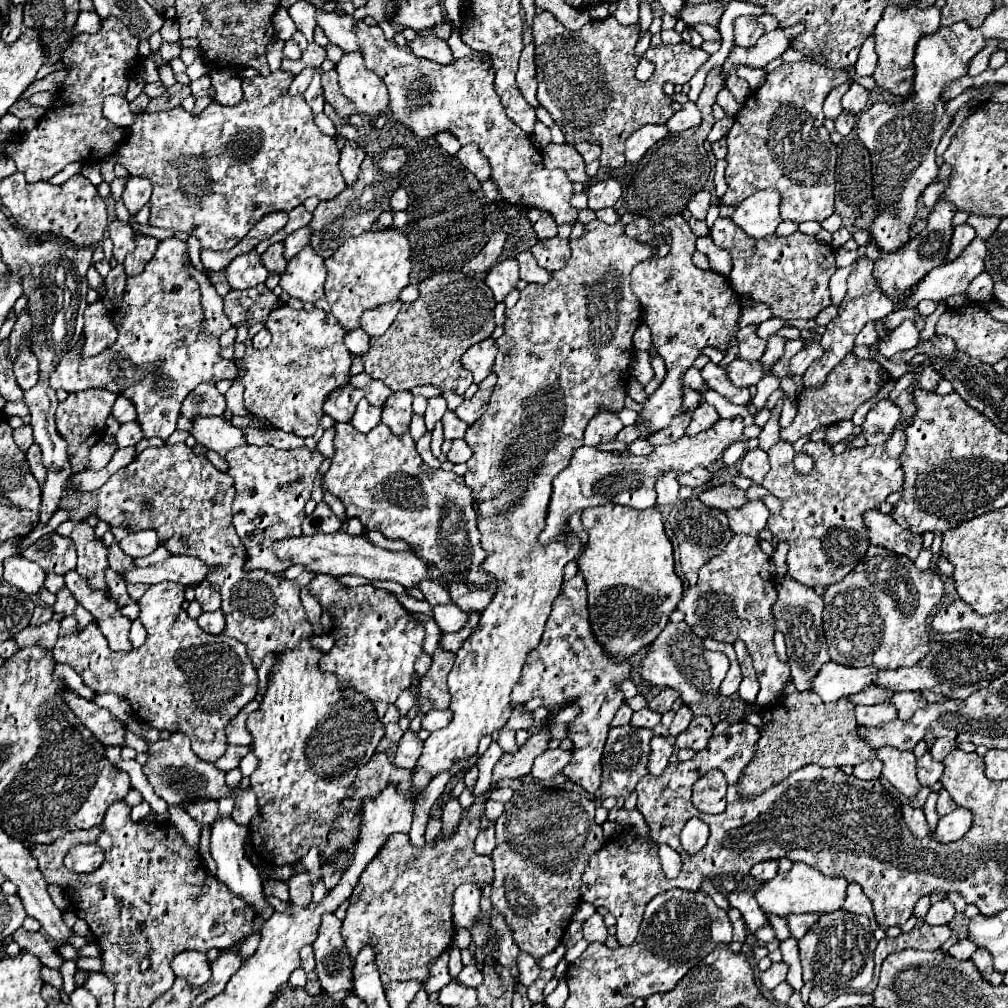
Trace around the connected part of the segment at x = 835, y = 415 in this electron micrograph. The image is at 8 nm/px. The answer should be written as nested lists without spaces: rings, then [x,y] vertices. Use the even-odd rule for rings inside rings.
[[[849,351],[845,355],[845,359],[831,369],[831,373],[827,375],[823,385],[801,391],[801,395],[797,397],[797,401],[799,401],[797,415],[789,427],[781,429],[781,439],[795,443],[799,437],[809,435],[813,429],[817,429],[821,425],[833,425],[837,421],[851,419],[855,409],[879,391],[877,379],[879,379],[879,363],[875,363],[871,359],[859,359],[853,351]]]

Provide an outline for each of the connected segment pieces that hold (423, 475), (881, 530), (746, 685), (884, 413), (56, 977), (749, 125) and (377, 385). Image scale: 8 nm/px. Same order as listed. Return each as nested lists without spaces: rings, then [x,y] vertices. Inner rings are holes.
[[[335,423],[335,453],[331,459],[329,471],[323,475],[323,491],[341,499],[347,509],[347,517],[359,517],[365,529],[377,529],[387,539],[405,539],[415,547],[415,553],[427,563],[443,571],[447,583],[491,583],[491,575],[479,571],[479,563],[485,559],[483,549],[479,547],[479,531],[475,525],[473,497],[471,489],[465,485],[465,479],[453,471],[431,469],[419,459],[413,439],[407,435],[403,439],[391,435],[389,427],[379,423],[371,433],[363,435],[355,431],[349,423]]]
[[[867,511],[865,521],[873,545],[885,547],[899,555],[907,555],[909,559],[915,559],[923,549],[923,535],[915,535],[903,529],[891,515],[883,515],[879,511]]]
[[[737,641],[733,647],[735,647],[737,659],[739,659],[741,671],[743,671],[743,681],[741,681],[737,693],[739,693],[739,697],[741,697],[745,703],[753,703],[753,701],[755,701],[755,695],[757,695],[757,691],[759,691],[759,683],[757,683],[755,669],[753,669],[753,665],[751,665],[751,657],[747,655],[743,641]]]
[[[889,399],[877,401],[869,409],[865,423],[861,425],[867,443],[871,443],[871,445],[885,443],[887,435],[891,435],[891,427],[895,427],[897,421],[899,421],[899,407]]]
[[[43,965],[43,967],[41,967],[41,977],[43,977],[45,983],[51,983],[51,985],[57,987],[59,991],[63,989],[63,979],[61,979],[61,973],[59,973],[57,969],[51,969],[51,967]]]
[[[803,59],[797,63],[783,63],[771,73],[767,73],[767,79],[763,87],[759,87],[755,93],[751,93],[745,101],[745,107],[735,117],[735,123],[727,135],[727,193],[723,195],[721,203],[725,205],[737,205],[755,191],[761,189],[777,189],[781,193],[781,217],[785,221],[823,221],[827,219],[833,209],[835,199],[835,161],[837,151],[835,145],[829,139],[827,129],[823,127],[823,111],[821,105],[825,97],[831,93],[833,87],[849,81],[849,71],[845,69],[827,69],[821,63]]]
[[[359,373],[359,375],[353,375],[351,377],[351,385],[361,389],[367,397],[367,401],[375,407],[383,407],[385,401],[389,399],[389,395],[393,393],[387,385],[383,385],[383,381],[375,381],[371,379],[367,373]]]

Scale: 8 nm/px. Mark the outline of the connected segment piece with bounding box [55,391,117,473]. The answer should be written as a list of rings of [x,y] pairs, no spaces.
[[[77,391],[69,393],[69,397],[59,403],[55,419],[57,419],[57,431],[69,441],[71,447],[71,467],[75,471],[83,471],[83,463],[87,463],[87,451],[91,443],[97,443],[105,433],[105,421],[109,417],[111,405],[115,403],[117,395],[111,391]]]

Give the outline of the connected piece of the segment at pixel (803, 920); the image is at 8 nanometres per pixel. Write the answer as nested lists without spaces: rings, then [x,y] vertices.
[[[807,913],[807,915],[791,915],[791,917],[787,917],[791,935],[795,939],[801,939],[805,935],[805,931],[811,929],[813,923],[819,921],[819,917],[821,917],[821,913]]]

